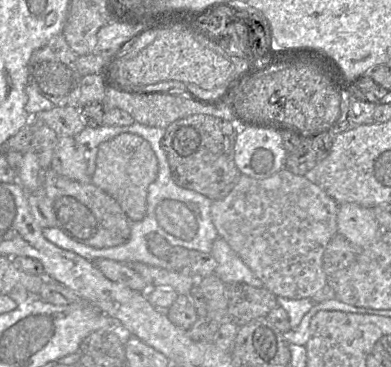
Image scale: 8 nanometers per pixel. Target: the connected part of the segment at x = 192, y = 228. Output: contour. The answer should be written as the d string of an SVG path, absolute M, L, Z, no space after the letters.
M137 122L129 126L102 125L97 128L86 126L74 138L85 148L85 157L88 162L87 174L92 178L96 170L96 157L99 145L123 133L136 134L148 141L156 155L159 166L157 178L148 188L146 215L141 221L131 222L131 233L128 241L119 246L96 249L72 240L56 227L43 228L42 233L44 237L57 247L74 252L91 262L98 259L110 259L121 263L141 262L167 270L174 270L168 260L160 259L148 248L147 235L149 233L158 233L172 247L179 246L188 250L211 253L213 242L219 237L210 215L212 201L198 192L178 186L173 181L166 154L161 146L165 129L145 126Z

